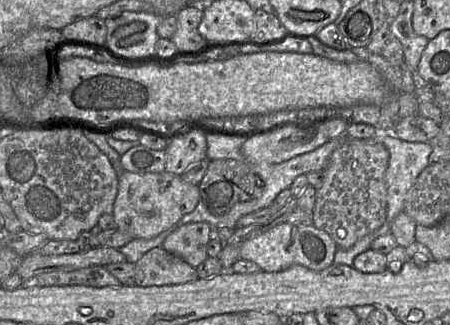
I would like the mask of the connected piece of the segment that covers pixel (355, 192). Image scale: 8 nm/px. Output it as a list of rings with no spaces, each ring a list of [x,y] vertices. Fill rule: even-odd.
[[[345,136],[345,142],[337,148],[325,168],[324,182],[316,190],[316,201],[312,213],[312,225],[325,231],[342,249],[350,249],[364,236],[380,228],[387,213],[385,172],[389,164],[388,149],[377,139],[352,139]]]

